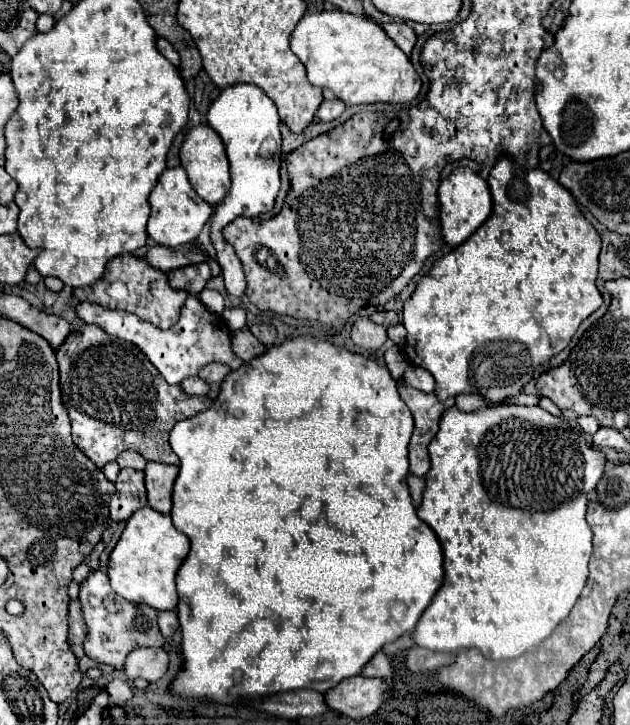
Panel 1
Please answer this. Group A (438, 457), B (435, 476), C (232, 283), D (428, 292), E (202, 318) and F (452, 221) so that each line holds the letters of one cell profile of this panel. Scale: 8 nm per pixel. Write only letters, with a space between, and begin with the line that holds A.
A B
C
D
E
F

